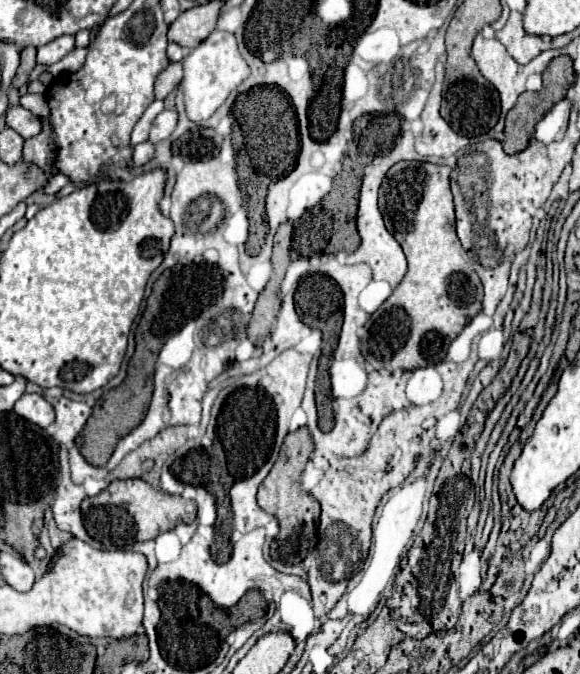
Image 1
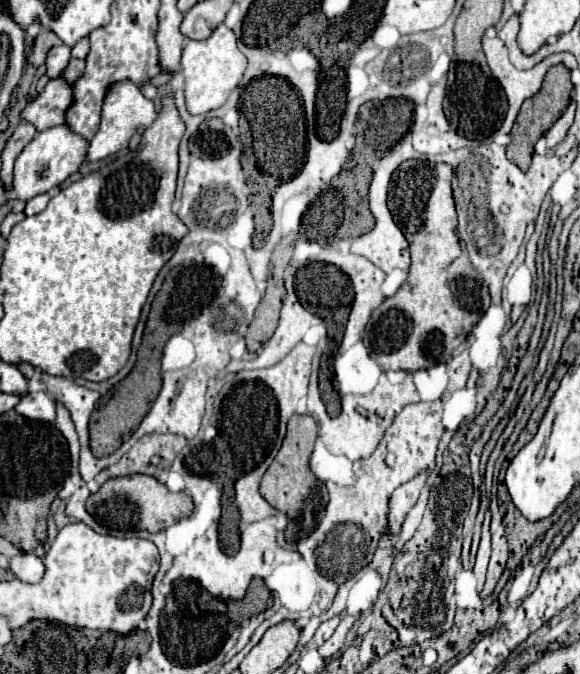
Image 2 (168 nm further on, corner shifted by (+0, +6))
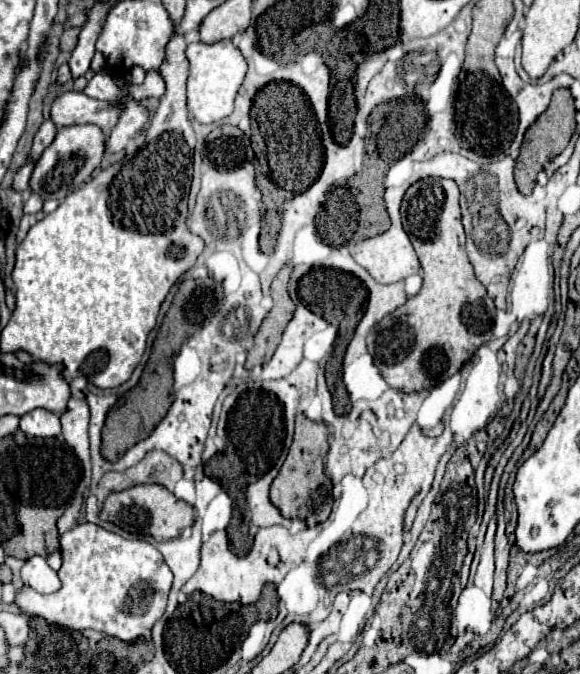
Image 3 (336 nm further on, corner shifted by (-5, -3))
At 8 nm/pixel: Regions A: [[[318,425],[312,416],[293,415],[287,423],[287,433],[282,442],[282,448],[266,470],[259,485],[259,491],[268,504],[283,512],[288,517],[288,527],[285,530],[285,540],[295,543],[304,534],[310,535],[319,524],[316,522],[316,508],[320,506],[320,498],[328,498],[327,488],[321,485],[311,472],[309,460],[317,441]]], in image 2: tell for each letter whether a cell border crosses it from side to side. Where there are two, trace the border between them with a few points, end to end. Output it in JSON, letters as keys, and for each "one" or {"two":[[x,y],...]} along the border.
{"A":"one"}

